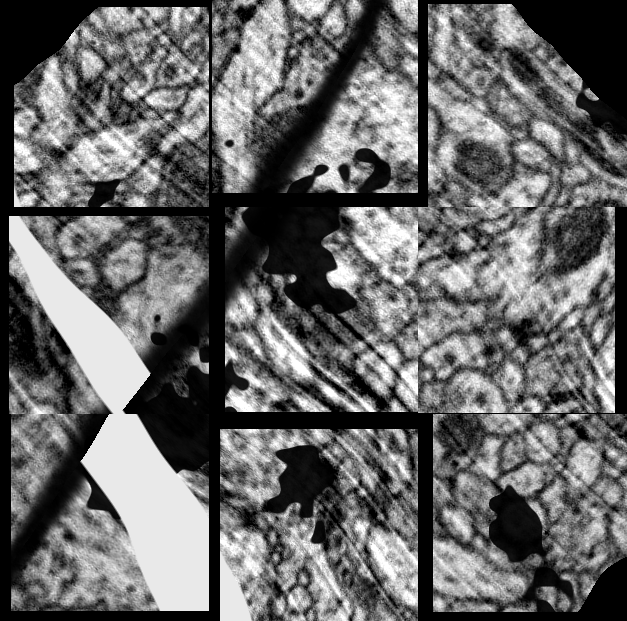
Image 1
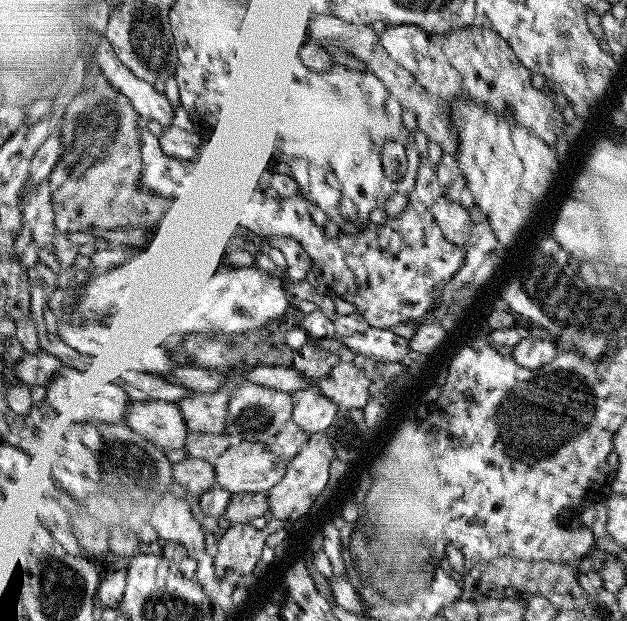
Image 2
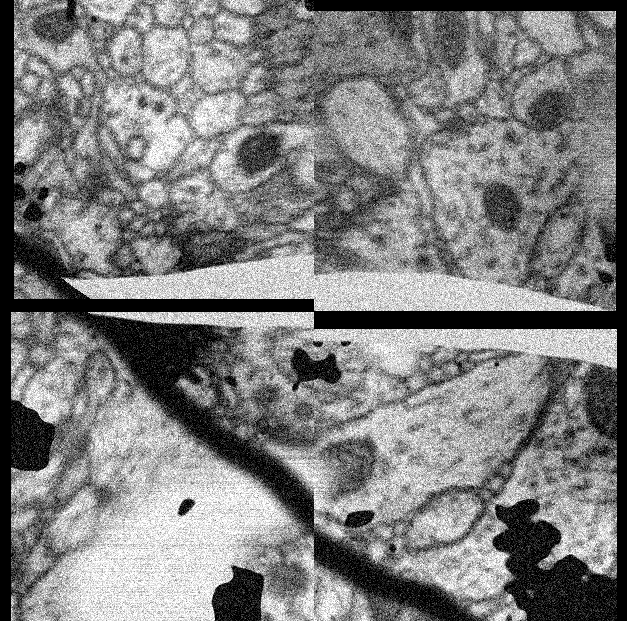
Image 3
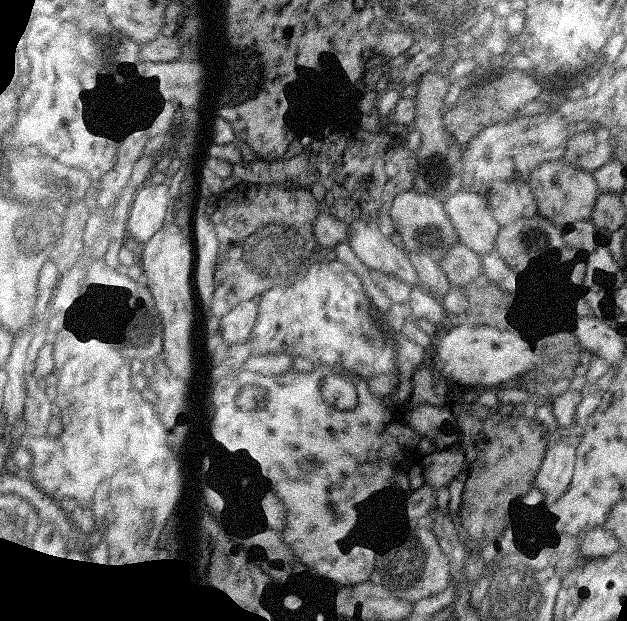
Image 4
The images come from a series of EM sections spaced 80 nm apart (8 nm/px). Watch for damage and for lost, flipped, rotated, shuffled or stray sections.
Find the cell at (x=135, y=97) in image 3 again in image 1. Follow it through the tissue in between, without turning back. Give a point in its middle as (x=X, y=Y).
(x=478, y=349)

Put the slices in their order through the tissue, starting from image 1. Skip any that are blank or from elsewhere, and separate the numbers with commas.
1, 2, 4, 3

